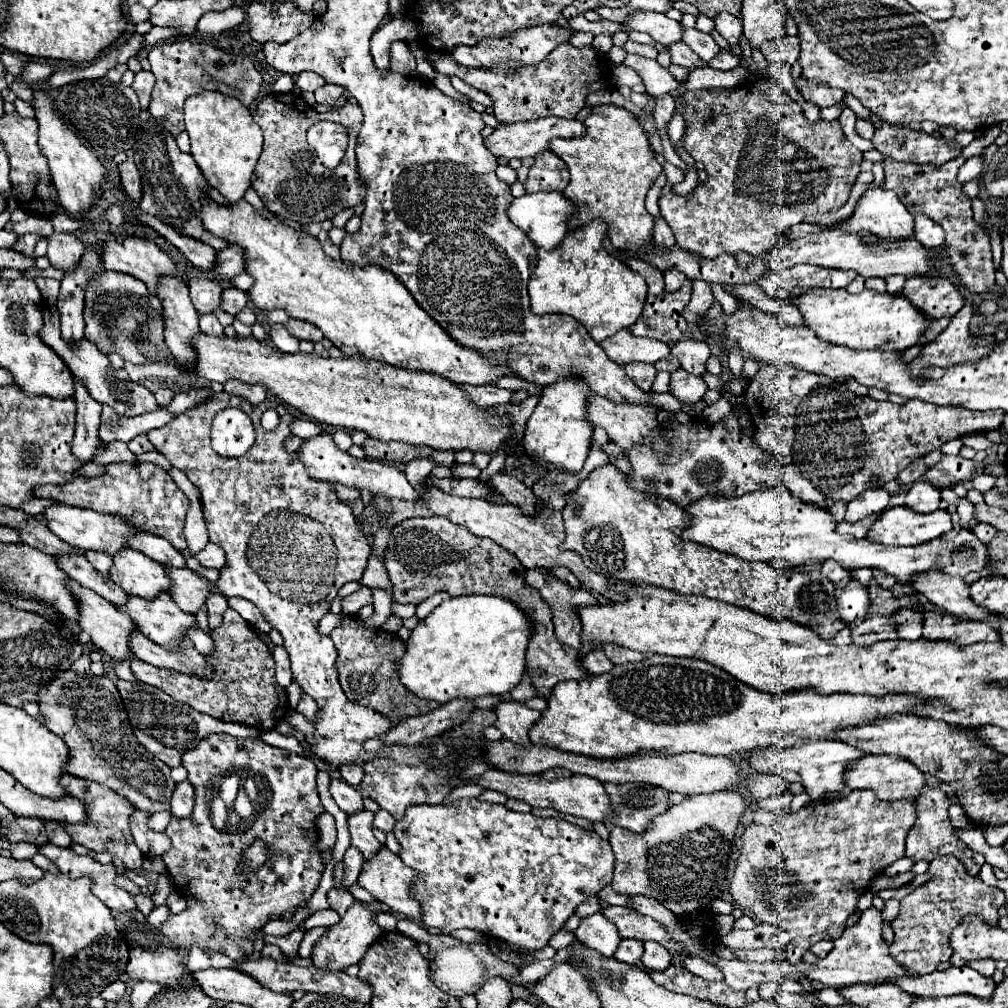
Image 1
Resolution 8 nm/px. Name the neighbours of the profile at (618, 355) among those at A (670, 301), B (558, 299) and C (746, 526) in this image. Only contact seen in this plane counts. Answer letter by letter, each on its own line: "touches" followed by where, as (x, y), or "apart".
A: touches (648, 337)
B: touches (614, 333)
C: apart

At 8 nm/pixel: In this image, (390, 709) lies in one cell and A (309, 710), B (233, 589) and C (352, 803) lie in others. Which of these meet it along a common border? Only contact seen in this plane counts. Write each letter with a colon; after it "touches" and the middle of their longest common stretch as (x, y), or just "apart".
A: apart
B: touches (344, 692)
C: apart

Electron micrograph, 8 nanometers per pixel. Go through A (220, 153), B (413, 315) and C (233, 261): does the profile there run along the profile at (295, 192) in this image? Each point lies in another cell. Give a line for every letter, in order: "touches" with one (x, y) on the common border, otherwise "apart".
A: touches (262, 147)
B: touches (276, 215)
C: apart

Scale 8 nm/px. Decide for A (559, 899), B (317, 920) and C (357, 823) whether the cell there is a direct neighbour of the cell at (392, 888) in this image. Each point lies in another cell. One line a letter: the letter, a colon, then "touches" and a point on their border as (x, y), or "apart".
A: touches (410, 885)
B: apart
C: touches (374, 853)

